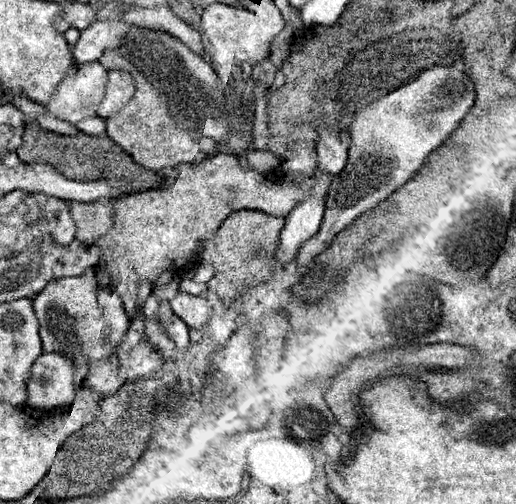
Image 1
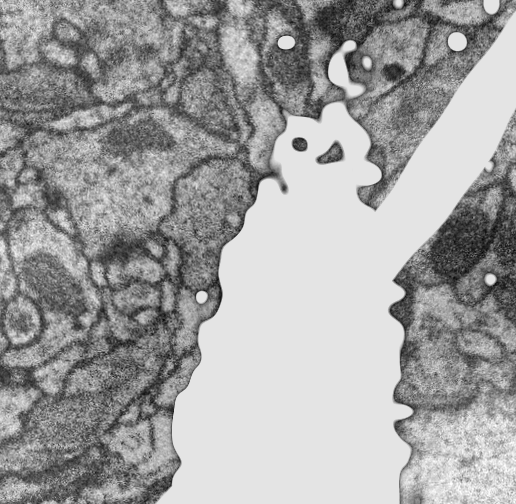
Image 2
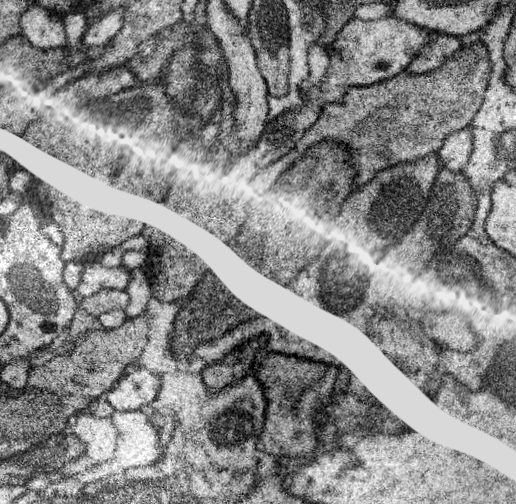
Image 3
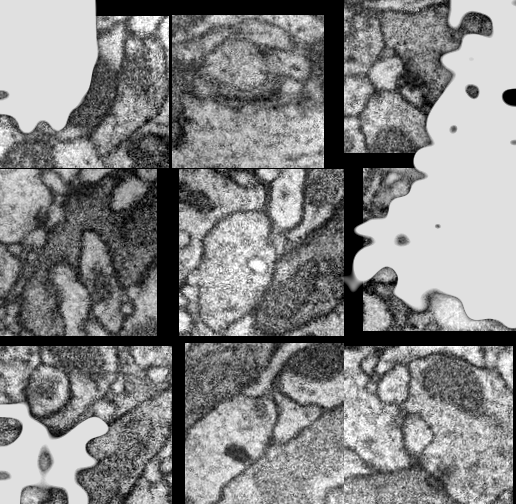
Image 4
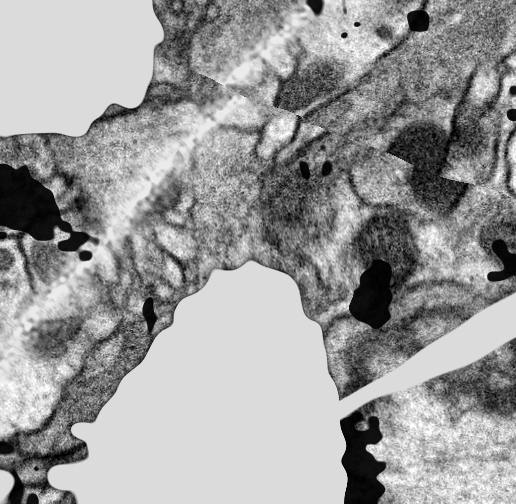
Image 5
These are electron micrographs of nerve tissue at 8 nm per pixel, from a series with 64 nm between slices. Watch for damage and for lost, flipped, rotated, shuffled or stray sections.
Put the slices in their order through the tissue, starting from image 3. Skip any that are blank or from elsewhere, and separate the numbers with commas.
3, 2, 4, 5, 1

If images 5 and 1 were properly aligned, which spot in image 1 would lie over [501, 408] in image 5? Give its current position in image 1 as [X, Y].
[495, 438]

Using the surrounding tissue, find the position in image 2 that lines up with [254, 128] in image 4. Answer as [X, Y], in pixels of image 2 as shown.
[443, 426]

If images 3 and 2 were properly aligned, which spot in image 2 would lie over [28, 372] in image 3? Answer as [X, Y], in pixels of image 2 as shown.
[62, 378]

